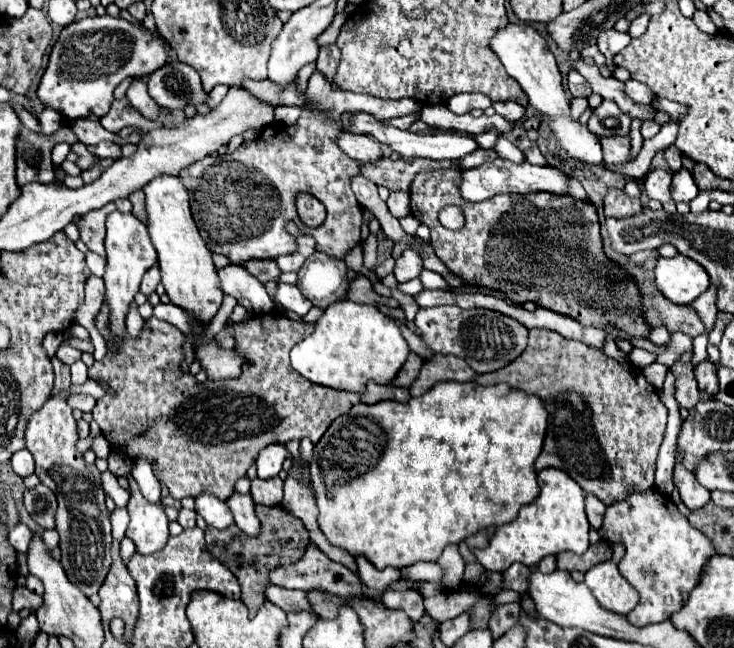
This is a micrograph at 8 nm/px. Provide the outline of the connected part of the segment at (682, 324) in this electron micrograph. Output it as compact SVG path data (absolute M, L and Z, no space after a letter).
M657 294L653 304L659 310L663 324L669 332L685 332L691 338L703 334L705 326L691 306L677 306L671 300L667 300L663 294Z

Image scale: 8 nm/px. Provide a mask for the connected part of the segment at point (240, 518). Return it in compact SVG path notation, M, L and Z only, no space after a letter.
M231 494L227 500L227 506L231 508L235 516L235 524L247 534L257 536L259 534L259 520L255 514L255 502L249 494Z

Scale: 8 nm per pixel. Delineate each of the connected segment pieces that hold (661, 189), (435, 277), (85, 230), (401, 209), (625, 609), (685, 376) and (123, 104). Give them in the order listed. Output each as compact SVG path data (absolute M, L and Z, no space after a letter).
M663 168L649 170L645 176L645 192L649 198L655 198L659 202L671 202L671 172Z
M423 270L419 276L423 288L427 290L449 290L449 284L445 282L445 278L437 272L431 272L431 270Z
M109 202L107 206L103 206L99 210L93 210L93 212L83 214L79 218L79 222L77 222L77 228L79 228L79 234L81 234L83 244L91 252L97 252L101 256L105 256L105 246L103 246L103 240L105 240L105 218L113 210L115 210L115 204Z
M391 192L389 200L387 200L387 208L389 208L391 216L395 216L395 218L409 216L409 214L411 214L409 194L407 194L407 192Z
M611 544L611 550L611 560L593 566L585 574L585 584L605 610L627 616L637 606L639 594L617 570L617 564L623 558L625 548L621 548L621 544Z
M693 352L689 356L681 356L681 360L677 360L677 364L673 364L673 370L671 370L675 376L675 400L683 408L693 408L701 400L701 392L693 376L691 358L693 358Z
M121 98L121 100L115 100L111 104L109 114L105 114L99 122L101 122L101 126L105 130L117 134L125 126L137 126L143 132L149 132L149 130L165 126L169 120L171 120L171 114L166 108L161 107L159 118L156 121L150 121L147 118L143 118L141 114L137 114L127 98Z

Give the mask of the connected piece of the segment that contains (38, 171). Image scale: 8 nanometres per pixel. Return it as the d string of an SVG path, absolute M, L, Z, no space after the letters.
M21 126L17 136L17 182L19 186L29 182L53 182L51 148L59 142L75 144L77 136L69 126L59 128L53 136L43 136Z

